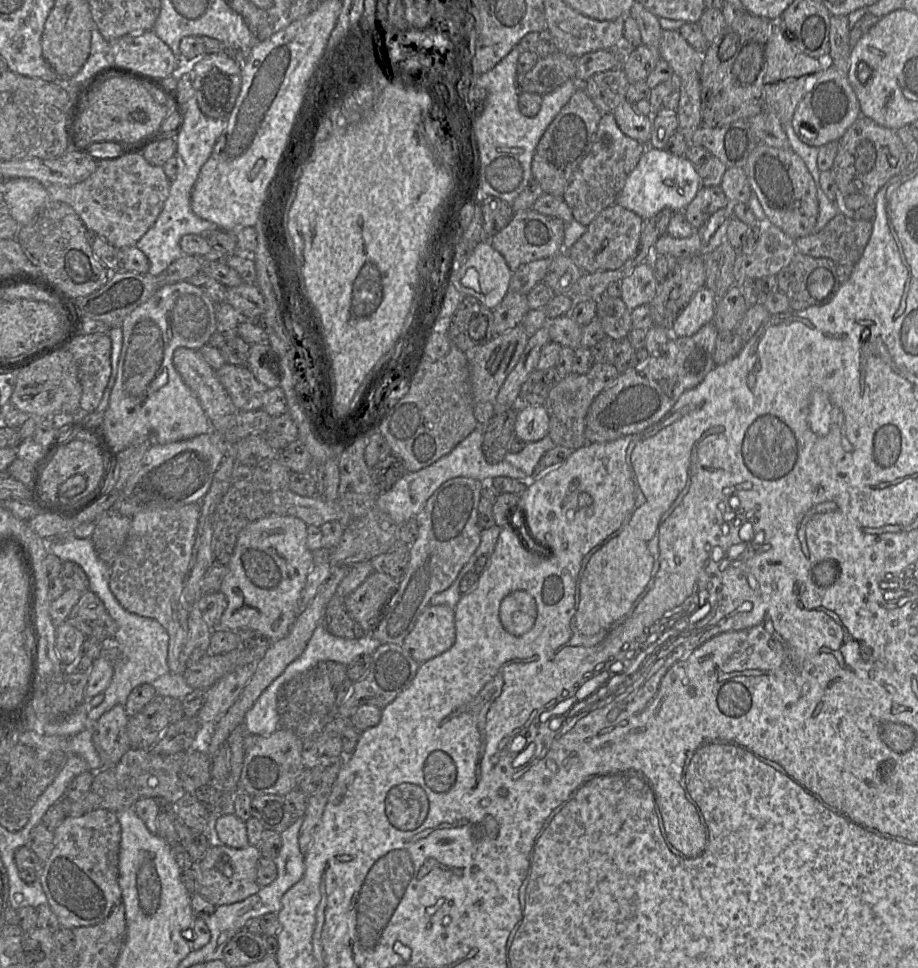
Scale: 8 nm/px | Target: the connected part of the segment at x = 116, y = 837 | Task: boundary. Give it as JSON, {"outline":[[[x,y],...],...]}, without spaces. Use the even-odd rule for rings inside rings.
{"outline":[[[99,809],[79,817],[66,816],[53,830],[53,834],[53,850],[44,862],[42,872],[38,877],[48,905],[57,916],[61,928],[74,929],[100,924],[108,917],[113,907],[122,902],[119,886],[121,826],[116,813]]]}

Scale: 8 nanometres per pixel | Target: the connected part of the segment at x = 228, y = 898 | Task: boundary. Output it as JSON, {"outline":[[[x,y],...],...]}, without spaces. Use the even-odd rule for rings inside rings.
{"outline":[[[214,843],[205,858],[195,863],[199,872],[198,893],[215,906],[241,902],[260,890],[256,882],[257,862],[261,857],[258,847],[248,845],[241,849]]]}

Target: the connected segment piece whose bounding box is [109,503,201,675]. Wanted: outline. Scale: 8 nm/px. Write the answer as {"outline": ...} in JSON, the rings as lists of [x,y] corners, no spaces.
{"outline":[[[192,503],[179,508],[153,508],[136,513],[131,517],[125,544],[111,565],[109,588],[120,605],[128,612],[158,621],[166,629],[169,635],[168,667],[169,672],[175,675],[182,675],[187,668],[185,646],[189,610],[182,605],[182,591],[196,540],[200,511],[200,503]]]}

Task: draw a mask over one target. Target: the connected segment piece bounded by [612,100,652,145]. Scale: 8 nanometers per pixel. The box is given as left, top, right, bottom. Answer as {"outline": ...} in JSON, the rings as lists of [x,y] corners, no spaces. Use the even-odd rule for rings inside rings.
{"outline":[[[628,101],[621,102],[613,111],[620,130],[628,137],[648,145],[652,131],[652,116],[645,116],[634,110]]]}

